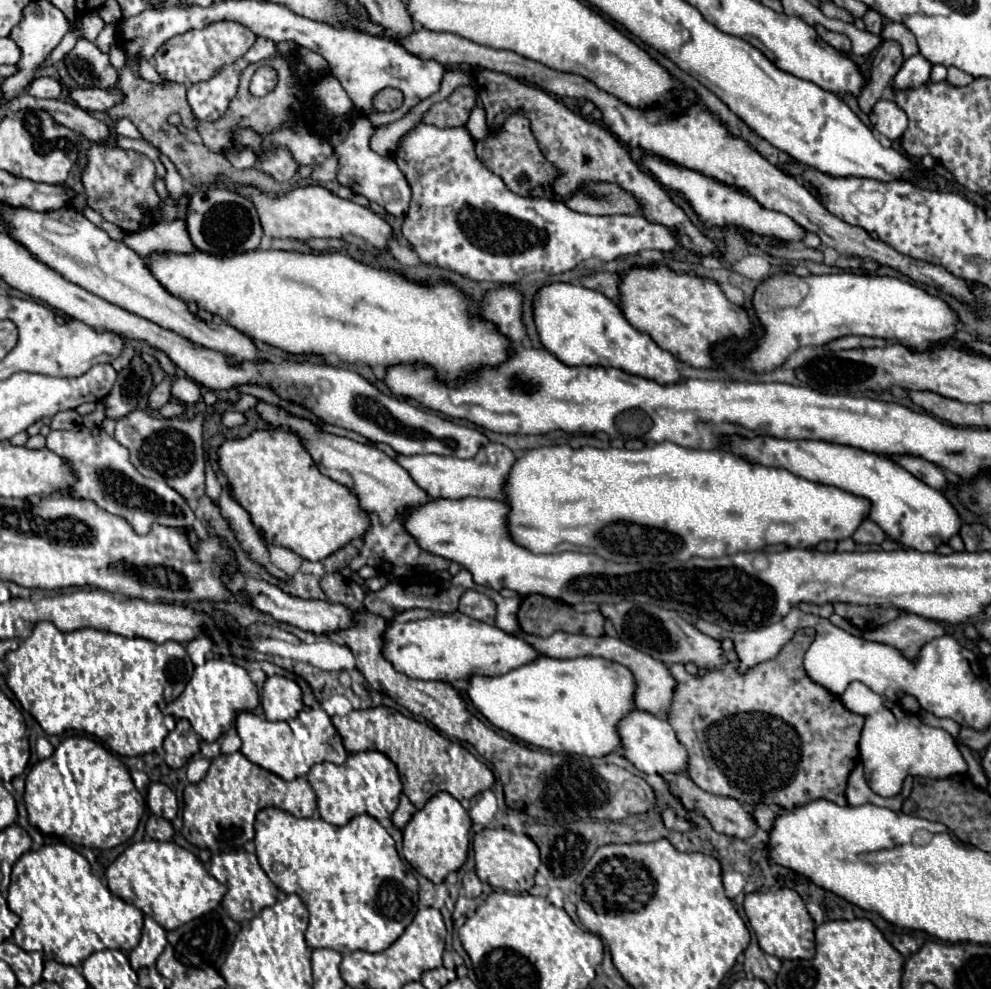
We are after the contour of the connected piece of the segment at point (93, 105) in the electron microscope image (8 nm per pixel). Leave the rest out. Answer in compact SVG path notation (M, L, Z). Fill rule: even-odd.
M74 89L70 97L86 111L108 111L120 103L120 91L112 89Z

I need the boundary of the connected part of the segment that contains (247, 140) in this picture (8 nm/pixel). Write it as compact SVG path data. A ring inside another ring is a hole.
M242 129L242 131L238 131L238 133L234 135L234 141L236 141L236 145L252 147L252 149L256 149L256 151L262 149L262 147L260 147L262 137L260 137L256 131L250 131L250 129Z

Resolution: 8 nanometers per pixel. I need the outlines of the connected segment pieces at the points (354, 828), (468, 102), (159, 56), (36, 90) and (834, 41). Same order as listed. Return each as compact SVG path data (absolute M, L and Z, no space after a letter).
M268 807L258 811L254 829L256 857L264 873L284 893L296 893L310 913L308 947L380 953L412 923L418 911L418 891L406 885L394 839L374 817L358 815L344 827L336 827L320 817L298 819Z
M458 87L444 101L434 103L422 115L422 123L432 123L436 127L464 127L476 103L478 99L474 87Z
M218 21L218 23L210 23L204 29L192 29L168 39L164 49L156 51L154 65L164 79L190 87L200 81L212 79L212 75L218 75L220 67L226 67L228 63L232 63L232 59L238 59L240 55L244 55L244 51L248 51L254 41L256 41L256 35L242 23Z
M38 77L38 81L30 83L28 93L36 95L36 97L54 97L54 99L58 99L60 93L62 93L62 85L54 77Z
M816 27L816 31L818 31L818 35L820 35L826 43L830 43L837 51L842 51L842 53L850 53L850 51L852 51L851 41L846 35L826 31L826 29L822 29L822 27Z

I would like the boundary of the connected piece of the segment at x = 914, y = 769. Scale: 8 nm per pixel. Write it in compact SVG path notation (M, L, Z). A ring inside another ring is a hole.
M850 683L844 695L840 695L840 701L844 707L848 707L848 711L866 719L860 737L860 761L874 793L882 797L898 795L906 775L946 779L958 773L966 773L966 761L962 759L962 753L958 751L950 733L924 725L918 715L906 715L900 705L884 699L884 695L874 693L864 683Z

